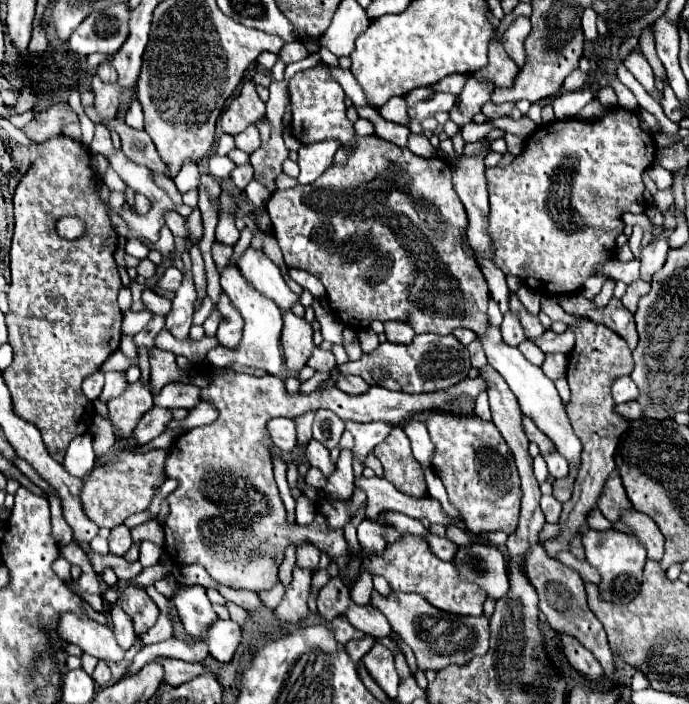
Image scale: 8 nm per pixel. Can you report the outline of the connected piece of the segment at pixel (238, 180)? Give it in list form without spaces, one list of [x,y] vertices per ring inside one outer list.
[[[246,163],[246,165],[238,165],[232,173],[230,173],[230,177],[232,177],[232,181],[234,181],[234,185],[238,187],[238,189],[246,189],[246,185],[252,181],[252,177],[254,177],[254,167],[250,165],[250,163]]]

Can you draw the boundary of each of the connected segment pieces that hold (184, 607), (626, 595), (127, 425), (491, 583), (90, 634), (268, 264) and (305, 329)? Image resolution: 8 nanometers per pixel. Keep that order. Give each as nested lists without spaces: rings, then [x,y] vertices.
[[[166,573],[162,579],[174,587],[174,593],[170,599],[172,599],[174,607],[178,609],[178,615],[182,619],[186,633],[200,641],[204,635],[204,629],[212,621],[218,619],[208,595],[206,595],[206,589],[200,585],[182,585],[174,579],[172,573]]]
[[[586,529],[582,533],[582,545],[586,549],[586,561],[600,573],[600,599],[616,605],[628,605],[640,589],[642,567],[646,563],[646,549],[632,535],[620,531],[594,531]]]
[[[140,347],[137,350],[139,357],[139,368],[141,370],[140,381],[128,385],[128,389],[120,395],[108,401],[110,419],[120,429],[122,439],[128,439],[136,427],[136,423],[144,417],[146,411],[154,407],[152,395],[146,389],[146,383],[150,380],[150,364],[148,348]]]
[[[470,543],[468,547],[458,547],[452,565],[462,581],[476,583],[494,601],[504,597],[510,589],[506,557],[494,545]]]
[[[64,613],[58,621],[60,637],[68,643],[82,647],[84,653],[98,657],[100,661],[122,661],[124,649],[114,639],[114,633],[108,625],[100,625],[96,621],[80,619],[78,615]]]
[[[248,247],[238,261],[238,269],[252,281],[256,291],[272,299],[280,309],[292,309],[292,305],[298,303],[300,297],[284,283],[280,269],[260,249]]]
[[[284,311],[282,319],[284,319],[282,351],[284,351],[286,369],[292,373],[298,373],[306,365],[314,349],[314,341],[312,341],[314,331],[306,319],[296,317],[292,311]]]

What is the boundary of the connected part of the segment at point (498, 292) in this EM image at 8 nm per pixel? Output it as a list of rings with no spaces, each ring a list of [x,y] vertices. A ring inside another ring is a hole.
[[[475,254],[476,261],[479,267],[482,267],[482,273],[486,277],[488,289],[490,289],[490,297],[494,301],[498,301],[500,311],[506,313],[508,311],[508,299],[510,299],[510,291],[506,282],[506,275],[497,268],[492,261],[484,259],[482,255]]]

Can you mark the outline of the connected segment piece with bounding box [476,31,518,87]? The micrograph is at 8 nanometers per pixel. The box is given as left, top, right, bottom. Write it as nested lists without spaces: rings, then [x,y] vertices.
[[[496,31],[490,37],[488,61],[490,61],[488,67],[482,69],[482,71],[478,71],[476,77],[484,75],[496,87],[508,87],[514,81],[514,77],[518,73],[518,67],[516,67],[516,63],[512,63],[512,59],[508,59],[508,53],[502,47],[502,41],[496,37]]]

